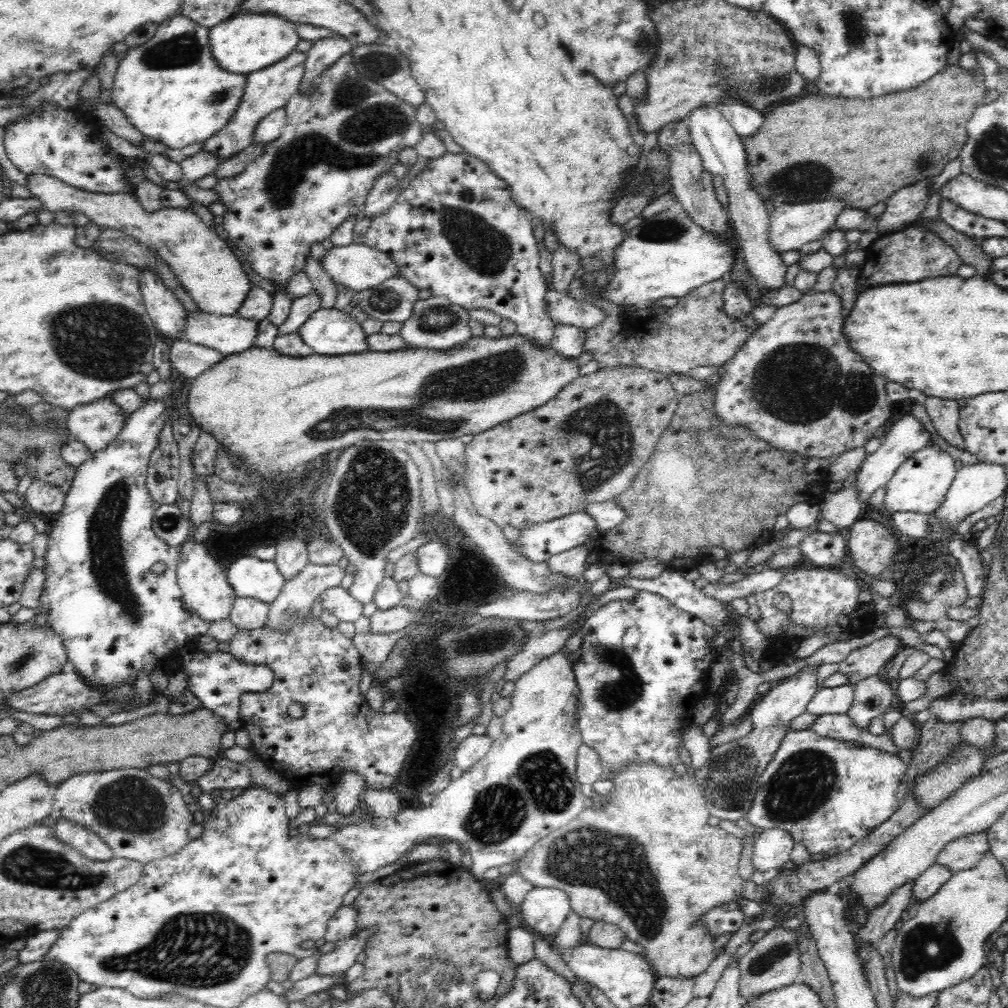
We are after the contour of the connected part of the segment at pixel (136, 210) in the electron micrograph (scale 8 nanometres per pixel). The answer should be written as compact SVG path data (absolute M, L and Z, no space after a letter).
M26 174L24 185L52 213L73 209L86 214L100 228L115 228L133 236L143 245L149 244L151 250L157 252L170 266L198 310L232 316L250 290L252 284L234 253L213 229L206 227L193 210L163 208L148 214L130 192L92 194L48 175Z

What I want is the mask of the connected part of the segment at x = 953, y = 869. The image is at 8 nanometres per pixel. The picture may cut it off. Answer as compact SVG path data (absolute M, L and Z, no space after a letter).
M986 832L961 836L944 845L938 852L935 863L950 869L950 873L954 876L961 870L972 870L980 859L984 858L988 849Z

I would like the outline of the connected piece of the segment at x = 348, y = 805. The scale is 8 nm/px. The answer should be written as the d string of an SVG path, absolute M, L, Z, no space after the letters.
M356 770L340 774L334 788L334 808L342 816L349 816L360 803L360 794L366 790L366 780Z

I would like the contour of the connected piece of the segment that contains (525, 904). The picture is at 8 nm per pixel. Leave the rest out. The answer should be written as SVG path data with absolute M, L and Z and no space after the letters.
M532 888L515 910L526 930L551 940L568 918L571 907L567 895L554 888Z

